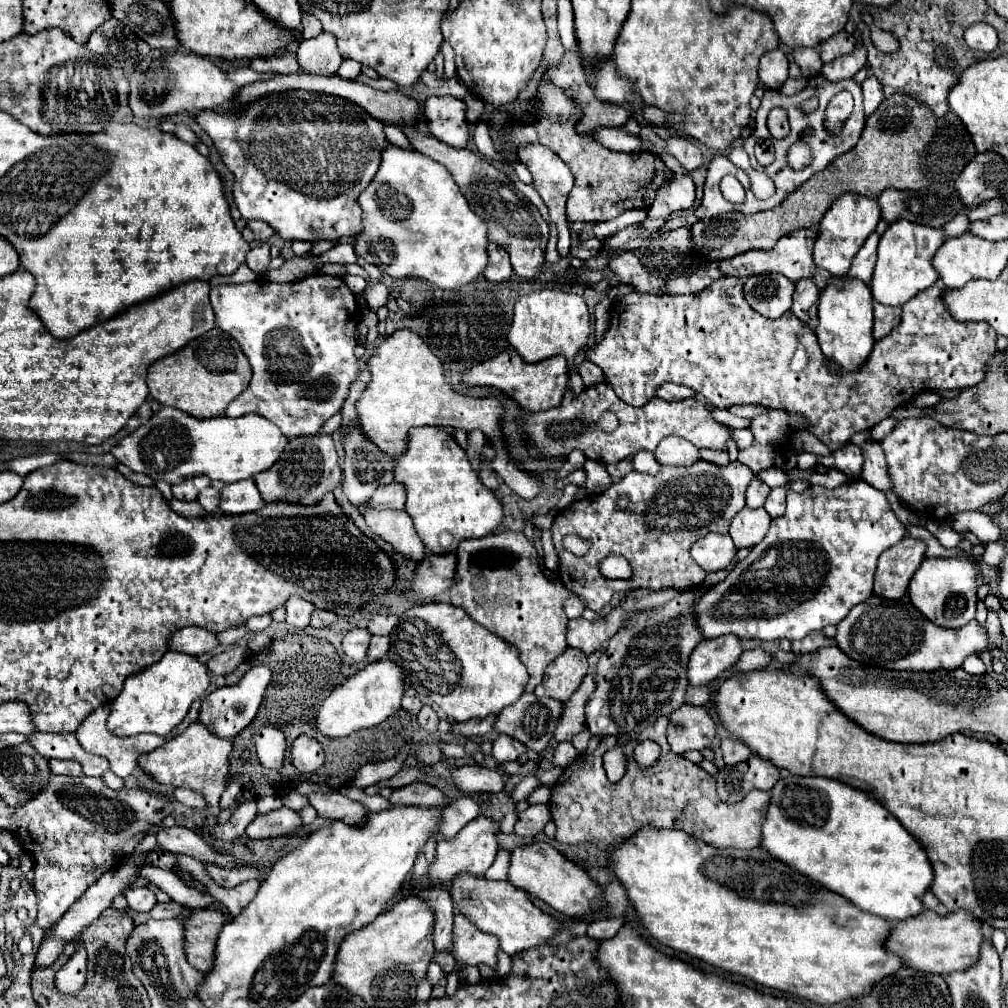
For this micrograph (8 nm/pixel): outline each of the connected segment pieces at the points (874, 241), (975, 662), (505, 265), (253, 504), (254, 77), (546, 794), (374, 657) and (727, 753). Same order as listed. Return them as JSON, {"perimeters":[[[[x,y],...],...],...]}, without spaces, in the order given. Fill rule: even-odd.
{"perimeters":[[[[871,233],[865,241],[865,245],[859,249],[859,253],[853,259],[851,271],[847,277],[863,279],[865,283],[871,281],[873,275],[873,261],[877,259],[877,245],[879,245],[879,233]]],[[[971,655],[971,657],[965,659],[963,669],[965,669],[967,673],[973,673],[973,675],[983,675],[983,673],[985,673],[985,665],[983,665],[983,661],[981,661],[979,657],[975,657],[975,655]]],[[[489,243],[487,253],[489,253],[489,263],[487,263],[487,269],[483,271],[485,279],[491,283],[509,281],[513,271],[511,271],[511,263],[507,259],[507,253],[499,251],[499,247],[493,247],[493,243]]],[[[245,479],[239,483],[229,483],[221,491],[221,511],[225,515],[243,515],[253,513],[263,507],[263,499],[253,483],[253,479]]],[[[239,67],[239,69],[231,69],[227,71],[227,77],[237,83],[239,87],[245,87],[249,83],[255,83],[255,81],[265,81],[265,79],[273,79],[277,73],[255,73],[253,69],[249,67]]],[[[542,785],[529,795],[528,801],[530,804],[546,804],[549,803],[550,798],[551,789]]],[[[373,637],[367,653],[367,661],[379,661],[389,651],[389,637]]],[[[729,737],[729,739],[723,739],[721,741],[721,749],[723,749],[723,759],[727,765],[735,765],[735,763],[741,763],[743,759],[747,759],[751,755],[751,749],[735,739],[735,737]]]]}

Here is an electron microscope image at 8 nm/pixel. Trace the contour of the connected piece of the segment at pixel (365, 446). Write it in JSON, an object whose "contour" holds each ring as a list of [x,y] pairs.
{"contour":[[[357,421],[355,427],[351,427],[351,433],[347,437],[343,437],[343,449],[345,449],[345,465],[343,465],[343,493],[347,495],[347,499],[353,505],[361,505],[365,503],[379,487],[391,483],[391,467],[395,465],[397,457],[389,457],[383,455],[371,441],[363,439],[363,433],[359,433],[357,429]]]}

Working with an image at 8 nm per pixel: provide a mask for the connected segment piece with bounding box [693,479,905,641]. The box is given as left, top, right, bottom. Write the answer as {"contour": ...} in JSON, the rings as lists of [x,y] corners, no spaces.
{"contour":[[[863,479],[847,481],[837,489],[811,485],[797,493],[787,493],[787,513],[771,521],[767,537],[751,549],[751,553],[733,567],[731,575],[711,587],[699,601],[693,603],[695,623],[703,639],[719,635],[737,635],[739,639],[803,639],[811,631],[821,631],[827,625],[837,625],[847,611],[873,595],[873,577],[881,551],[899,543],[905,537],[905,525],[893,513],[885,493],[877,491]]]}

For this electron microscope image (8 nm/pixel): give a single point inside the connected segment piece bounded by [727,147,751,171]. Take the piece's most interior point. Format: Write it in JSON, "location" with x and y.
{"location":[738,156]}

